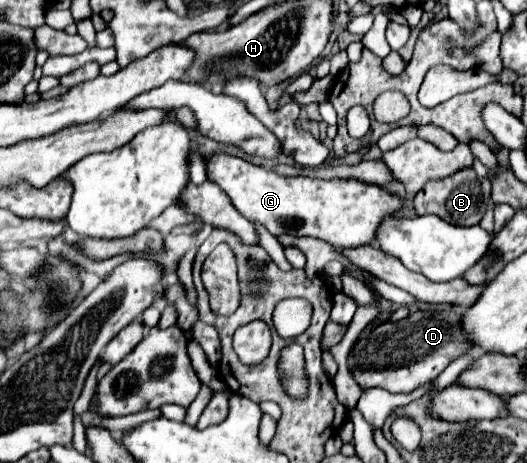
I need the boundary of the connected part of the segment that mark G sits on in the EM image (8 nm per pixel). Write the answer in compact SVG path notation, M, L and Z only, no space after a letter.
M214 154L208 160L208 178L232 198L234 206L250 222L264 224L270 234L312 236L330 242L334 248L358 248L360 244L374 242L380 220L384 216L396 216L404 208L400 196L376 184L358 180L312 180L302 176L286 178L230 154Z

